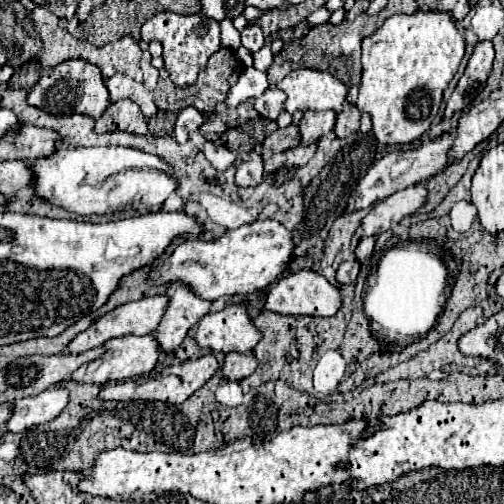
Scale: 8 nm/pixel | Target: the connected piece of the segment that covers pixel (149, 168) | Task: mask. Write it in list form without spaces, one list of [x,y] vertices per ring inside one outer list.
[[[62,147],[46,159],[32,161],[30,167],[34,167],[34,177],[36,177],[34,191],[40,197],[48,199],[54,205],[66,207],[68,211],[78,215],[106,215],[106,213],[138,209],[138,207],[158,211],[164,205],[170,193],[176,191],[178,177],[170,175],[168,171],[156,169],[156,159],[160,157],[144,153],[140,149],[128,149],[128,147]]]

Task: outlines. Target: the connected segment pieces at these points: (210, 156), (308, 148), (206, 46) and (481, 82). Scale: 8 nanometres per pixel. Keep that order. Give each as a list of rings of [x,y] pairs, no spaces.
[[[206,141],[202,151],[204,151],[206,159],[220,171],[226,171],[234,163],[234,153],[228,151],[226,147],[222,147],[220,141]]]
[[[318,143],[298,145],[298,147],[294,147],[294,149],[288,149],[288,151],[286,151],[288,159],[286,159],[284,167],[286,167],[286,169],[296,169],[296,167],[306,165],[306,163],[312,159],[312,155],[316,153],[316,149],[318,149]]]
[[[162,11],[144,23],[140,33],[144,41],[156,39],[162,43],[164,67],[170,73],[170,79],[180,87],[194,85],[194,79],[206,67],[210,55],[214,55],[220,49],[220,23],[216,19],[206,17],[204,13],[178,15],[172,11]]]
[[[480,41],[474,47],[474,53],[468,61],[468,67],[464,71],[464,75],[460,77],[452,97],[446,103],[446,111],[444,117],[452,119],[458,113],[462,113],[464,109],[468,109],[472,105],[472,101],[480,95],[480,91],[486,85],[486,79],[492,71],[492,61],[494,61],[494,49],[490,41]]]

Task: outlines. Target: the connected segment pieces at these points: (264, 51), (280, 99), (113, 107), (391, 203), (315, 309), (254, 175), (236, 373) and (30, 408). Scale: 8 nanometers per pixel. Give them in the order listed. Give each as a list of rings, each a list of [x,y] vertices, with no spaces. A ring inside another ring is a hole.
[[[264,45],[260,51],[252,53],[252,57],[254,57],[254,67],[260,69],[260,71],[268,71],[268,67],[274,61],[274,55],[272,55],[272,51],[270,51],[268,45]]]
[[[266,89],[254,103],[254,109],[266,117],[266,119],[276,119],[284,111],[284,101],[286,93],[280,89]]]
[[[120,99],[116,103],[110,103],[108,109],[102,113],[100,119],[96,119],[96,131],[130,131],[130,133],[140,133],[146,135],[146,117],[142,115],[140,107],[130,101],[130,99]]]
[[[412,185],[408,189],[402,189],[384,201],[376,203],[374,209],[364,217],[362,231],[364,235],[380,235],[382,231],[388,231],[392,223],[400,223],[402,217],[412,215],[422,205],[426,205],[428,191],[424,185]]]
[[[302,269],[288,277],[282,277],[268,293],[266,309],[282,315],[316,315],[316,317],[332,317],[342,307],[342,293],[338,287],[330,285],[324,275]]]
[[[252,149],[248,153],[248,159],[238,165],[236,185],[240,185],[240,187],[258,185],[262,181],[262,175],[264,175],[264,159],[256,149]]]
[[[228,353],[222,365],[222,373],[226,379],[244,379],[252,375],[258,367],[258,359],[252,353]]]
[[[50,387],[36,397],[18,399],[14,403],[14,413],[6,423],[6,427],[8,431],[18,433],[28,427],[48,423],[62,413],[68,401],[70,401],[70,391],[66,387]]]

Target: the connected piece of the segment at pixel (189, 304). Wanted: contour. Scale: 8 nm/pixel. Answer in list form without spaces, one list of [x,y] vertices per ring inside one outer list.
[[[182,285],[170,295],[170,307],[158,325],[156,339],[166,353],[180,347],[186,333],[196,325],[206,313],[210,313],[212,303],[198,297],[190,287]]]

